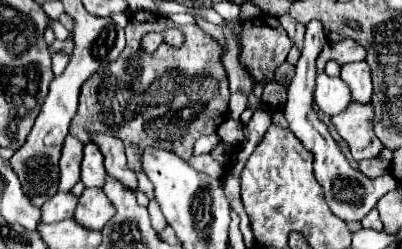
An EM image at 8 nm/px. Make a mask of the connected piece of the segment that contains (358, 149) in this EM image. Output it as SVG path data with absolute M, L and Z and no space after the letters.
M350 104L346 112L332 118L338 134L348 142L352 158L356 162L366 158L376 158L384 148L382 142L374 134L374 106L366 104Z

